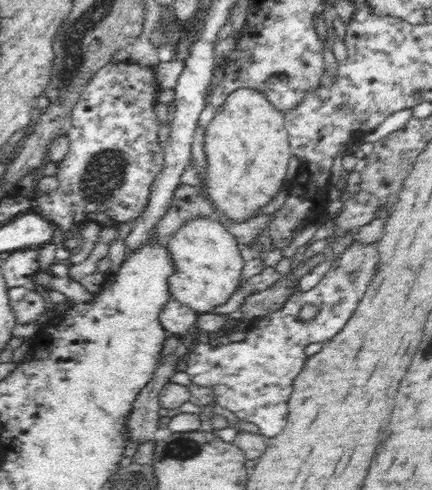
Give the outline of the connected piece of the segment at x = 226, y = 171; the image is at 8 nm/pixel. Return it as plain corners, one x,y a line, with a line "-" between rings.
243,87
227,96
223,109
217,109
214,118
205,127
205,181
208,193
216,208
230,221
242,223
257,217
263,207
267,206
281,190
283,181
287,178
287,166
292,155
284,122
284,113
277,110
262,92

